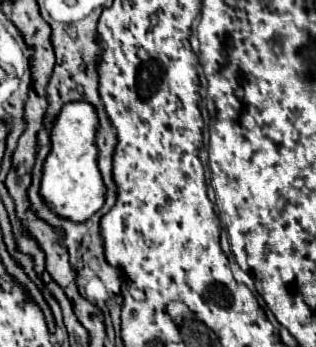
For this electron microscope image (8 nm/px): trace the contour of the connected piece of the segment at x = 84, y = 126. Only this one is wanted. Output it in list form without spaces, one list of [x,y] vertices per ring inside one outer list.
[[[69,102],[63,106],[53,132],[53,150],[45,160],[45,172],[41,180],[41,196],[59,216],[73,222],[85,222],[105,204],[105,182],[97,170],[97,110],[89,102]]]

